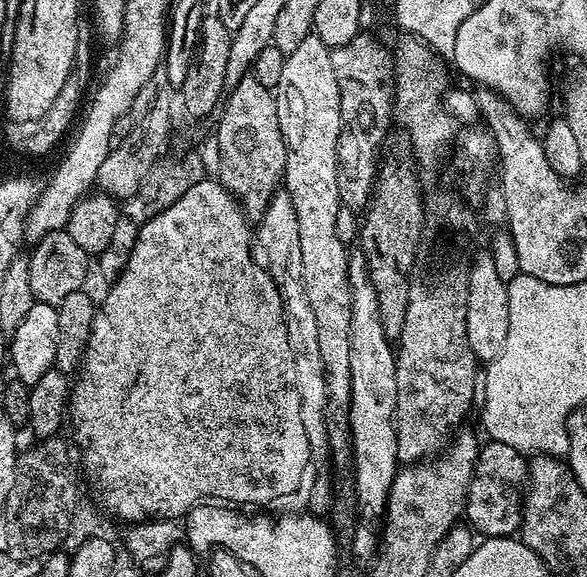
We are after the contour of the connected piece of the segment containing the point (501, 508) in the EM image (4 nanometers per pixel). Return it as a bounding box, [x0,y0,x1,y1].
[465,441,528,540]

